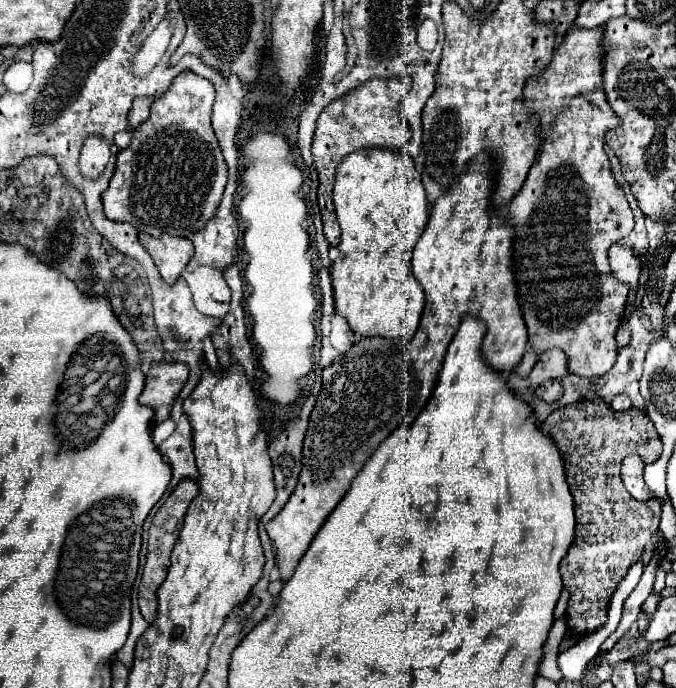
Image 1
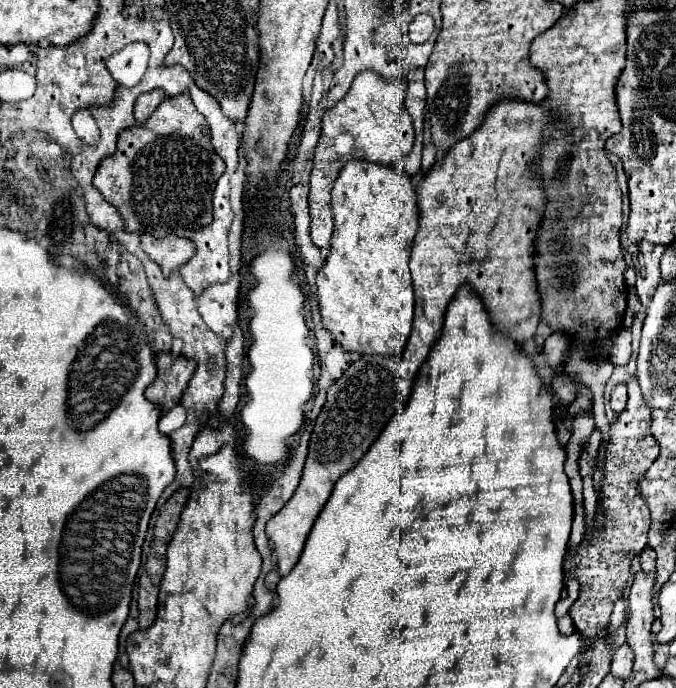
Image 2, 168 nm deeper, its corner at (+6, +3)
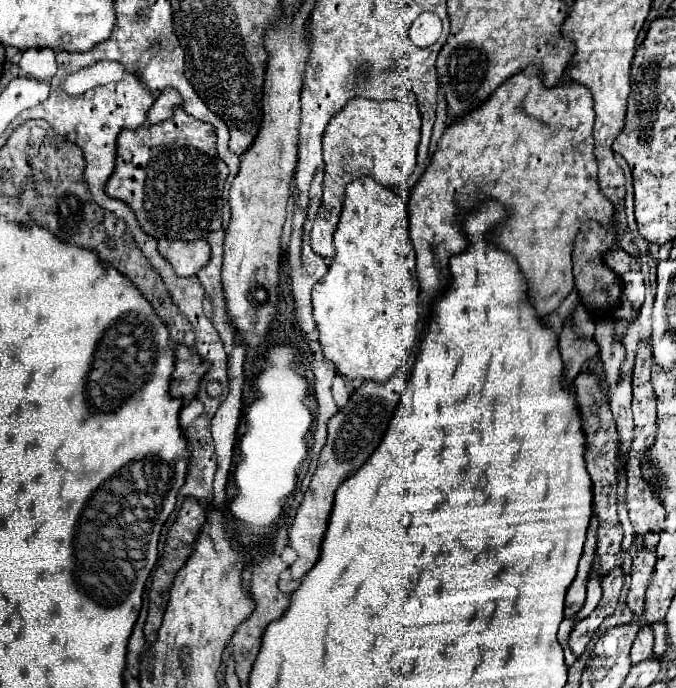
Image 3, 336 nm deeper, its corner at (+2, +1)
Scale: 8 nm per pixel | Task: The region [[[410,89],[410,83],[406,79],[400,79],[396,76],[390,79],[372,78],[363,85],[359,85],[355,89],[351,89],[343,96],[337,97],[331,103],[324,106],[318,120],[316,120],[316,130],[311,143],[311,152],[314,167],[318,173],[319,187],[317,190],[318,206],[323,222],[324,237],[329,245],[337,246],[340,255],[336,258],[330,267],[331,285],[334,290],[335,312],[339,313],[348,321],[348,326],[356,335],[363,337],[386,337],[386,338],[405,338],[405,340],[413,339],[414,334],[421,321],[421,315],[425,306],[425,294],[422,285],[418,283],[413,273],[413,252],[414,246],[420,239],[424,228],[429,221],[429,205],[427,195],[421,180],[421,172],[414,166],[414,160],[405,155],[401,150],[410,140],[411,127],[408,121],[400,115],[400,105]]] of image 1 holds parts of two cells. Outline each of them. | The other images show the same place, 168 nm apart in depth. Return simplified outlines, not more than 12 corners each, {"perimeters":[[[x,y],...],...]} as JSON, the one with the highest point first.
{"perimeters":[[[372,78],[328,103],[311,152],[329,245],[341,235],[336,169],[371,147],[404,148],[410,83]],[[401,150],[336,169],[335,312],[413,339],[429,205]]]}

